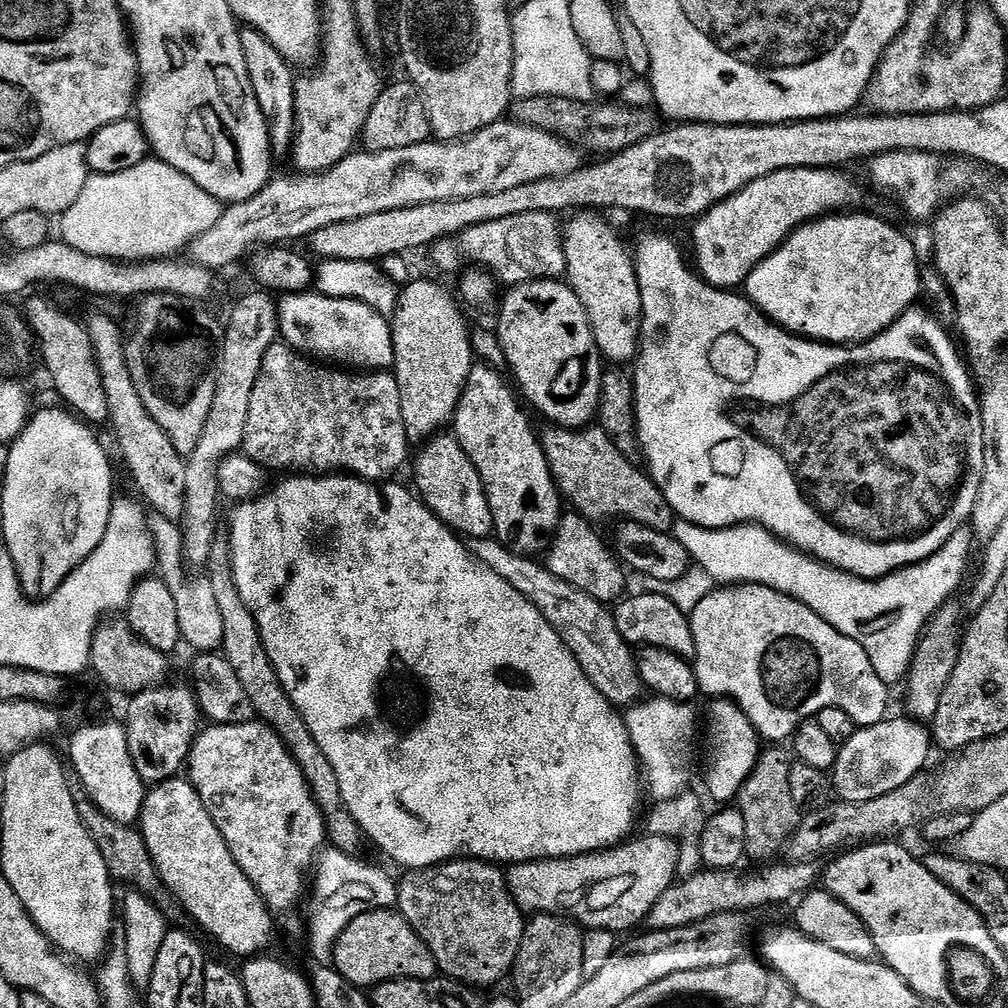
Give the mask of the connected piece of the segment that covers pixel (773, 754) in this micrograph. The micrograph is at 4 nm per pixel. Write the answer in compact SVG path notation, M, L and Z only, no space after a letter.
M768 746L761 751L753 772L740 788L738 807L742 818L746 818L746 853L757 856L760 862L767 861L776 851L783 849L791 840L802 819L798 806L794 806L794 797L790 794L790 770L793 761L789 753L780 746Z

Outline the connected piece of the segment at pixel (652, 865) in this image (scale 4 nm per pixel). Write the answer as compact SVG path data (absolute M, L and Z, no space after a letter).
M645 835L644 838L636 840L637 838L625 841L620 845L613 846L609 849L604 849L602 852L587 852L584 856L564 856L561 860L527 860L521 864L509 864L506 868L506 875L508 877L508 893L514 898L514 902L520 911L525 914L543 914L546 916L562 916L577 924L581 928L589 931L596 931L598 929L606 929L608 932L615 932L623 934L624 931L632 929L639 923L642 924L648 917L651 909L658 902L658 898L666 892L677 879L676 870L680 856L680 845L673 838L666 838L664 836Z

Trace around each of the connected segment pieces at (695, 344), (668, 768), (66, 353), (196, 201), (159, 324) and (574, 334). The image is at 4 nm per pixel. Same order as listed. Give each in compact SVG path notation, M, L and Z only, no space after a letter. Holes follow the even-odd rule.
M660 232L646 233L644 241L634 248L634 256L638 286L644 299L642 332L645 337L652 336L652 392L640 390L635 393L636 436L643 463L652 481L660 487L666 502L670 502L673 512L681 521L709 529L758 524L768 532L773 532L779 540L797 548L799 552L805 552L807 556L813 556L815 560L848 572L851 576L861 576L863 580L889 576L899 568L930 558L930 554L942 550L942 546L950 542L952 535L971 521L974 502L978 502L978 486L984 473L984 423L980 417L978 388L957 341L948 337L947 330L926 309L920 308L921 306L907 308L885 332L879 332L873 340L865 340L863 344L821 344L815 340L805 340L803 336L793 336L779 324L772 323L747 295L707 284L693 271L689 261L688 264L684 261L679 246ZM895 420L901 436L900 472L891 468L884 460L852 464L848 468L849 482L864 484L864 496L852 496L851 490L844 488L840 443L848 440L850 447L861 448L862 451L876 456L880 452L879 446L876 445L880 435L887 430L888 424L894 423Z
M651 697L637 701L625 711L624 724L643 768L647 791L649 788L655 801L676 797L691 785L689 782L694 768L694 740L698 730L693 710L689 704Z
M36 296L22 311L27 319L32 335L38 341L38 352L44 355L48 376L56 387L56 392L65 400L73 413L89 425L97 426L109 419L108 399L100 368L96 365L96 345L93 344L87 327L72 316L67 316L60 308L51 308L42 297Z
M149 158L134 166L134 170L122 170L122 174L89 175L82 194L78 194L78 202L59 217L58 236L63 243L74 246L74 250L82 250L91 256L125 262L159 260L183 253L194 238L206 234L206 230L218 222L221 211L221 201L206 194L206 190L186 178L186 174L174 170L174 166L166 162Z
M159 292L143 297L139 304L136 316L140 319L140 325L132 337L127 337L124 349L130 378L134 382L134 390L138 390L138 398L142 398L142 406L150 410L150 418L166 430L166 438L174 442L174 450L187 458L198 446L198 438L202 438L202 429L206 427L206 418L210 415L210 406L214 406L216 361L226 339L226 328L204 309L207 307L174 294Z
M531 280L525 284L514 284L499 301L500 325L494 328L504 351L507 371L512 371L511 379L524 391L523 399L533 404L553 425L561 428L586 428L597 419L599 410L599 390L606 371L596 339L592 333L592 323L588 321L586 310L572 289L572 285L560 280Z

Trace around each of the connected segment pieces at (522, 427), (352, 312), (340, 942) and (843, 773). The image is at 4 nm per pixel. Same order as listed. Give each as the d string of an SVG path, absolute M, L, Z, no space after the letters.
M473 363L456 407L454 435L482 478L500 543L521 554L540 554L560 527L562 497L540 445L540 436L532 433L532 424L520 409L521 401L513 385L500 375L490 364Z
M317 292L287 293L277 301L277 312L279 314L279 335L289 347L295 348L303 355L356 370L388 370L395 365L389 319L364 303L352 299L332 299Z
M386 908L358 914L342 930L333 950L332 964L351 984L365 990L387 980L431 980L438 972L434 954L430 954L410 922L399 911Z
M886 718L869 728L857 727L856 733L847 742L839 745L840 753L834 769L834 792L839 799L846 802L870 802L870 798L878 798L882 794L898 790L898 786L906 786L910 778L925 771L924 763L928 760L928 746L930 747L929 729L911 718L892 719Z

